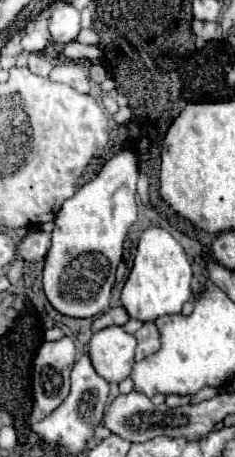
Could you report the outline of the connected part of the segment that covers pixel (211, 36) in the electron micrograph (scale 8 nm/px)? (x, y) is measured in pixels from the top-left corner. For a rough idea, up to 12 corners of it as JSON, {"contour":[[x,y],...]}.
{"contour":[[193,22],[193,34],[203,40],[217,38],[217,22]]}

